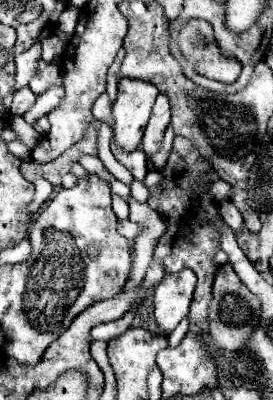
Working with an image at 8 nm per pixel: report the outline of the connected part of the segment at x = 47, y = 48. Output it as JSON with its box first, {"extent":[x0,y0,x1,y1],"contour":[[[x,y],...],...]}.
{"extent":[41,35,63,62],"contour":[[[52,35],[41,41],[42,59],[46,62],[52,62],[56,55],[60,55],[63,50],[63,42],[57,35]]]}

